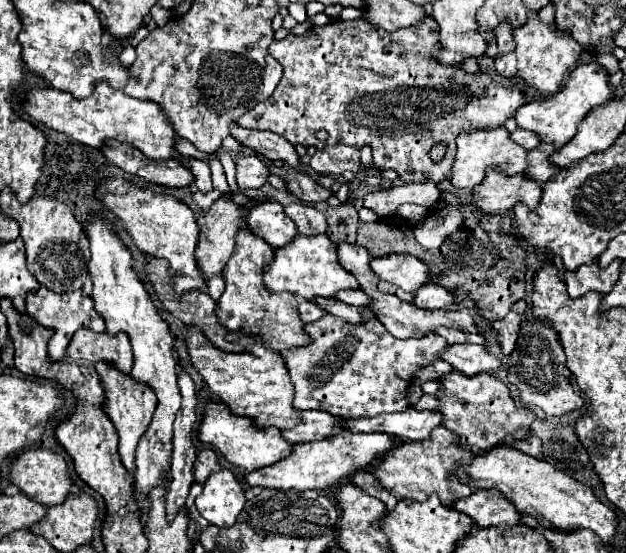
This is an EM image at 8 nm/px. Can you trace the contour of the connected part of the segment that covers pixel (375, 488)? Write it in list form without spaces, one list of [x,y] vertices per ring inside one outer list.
[[[358,471],[356,475],[350,475],[350,479],[352,479],[354,485],[358,485],[360,489],[364,489],[368,495],[384,501],[384,505],[386,505],[388,511],[392,511],[392,507],[396,507],[396,503],[398,503],[396,497],[390,495],[390,493],[386,493],[386,489],[380,483],[376,483],[376,479],[372,477],[370,471]]]

